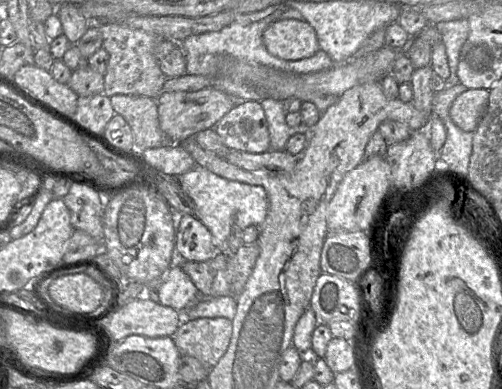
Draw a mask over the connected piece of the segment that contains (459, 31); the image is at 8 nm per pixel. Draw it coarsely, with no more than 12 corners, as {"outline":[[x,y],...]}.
{"outline":[[467,19],[435,27],[446,49],[450,76],[445,88],[459,83],[459,54],[469,34]]}

